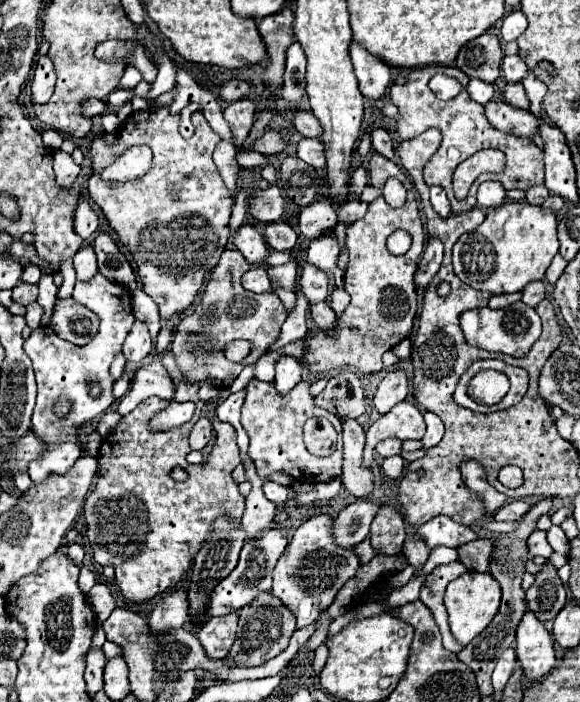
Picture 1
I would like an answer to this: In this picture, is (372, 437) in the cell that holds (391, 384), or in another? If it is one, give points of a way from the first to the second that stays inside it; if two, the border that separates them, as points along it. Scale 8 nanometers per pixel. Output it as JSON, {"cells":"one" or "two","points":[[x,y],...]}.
{"cells":"two","points":[[382,415],[388,413],[388,411],[390,411],[390,409],[393,409],[396,405],[398,405],[398,403],[405,401]]}

